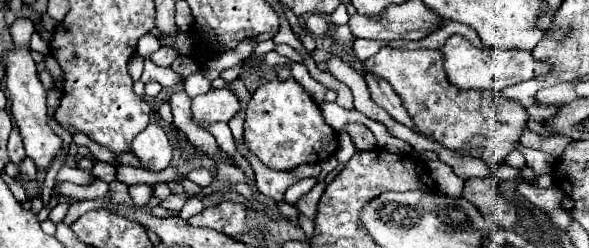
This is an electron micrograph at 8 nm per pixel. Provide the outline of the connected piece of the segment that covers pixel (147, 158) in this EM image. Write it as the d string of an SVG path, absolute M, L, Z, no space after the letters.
M150 123L132 143L132 153L142 161L144 169L162 171L172 161L172 143L158 123Z

